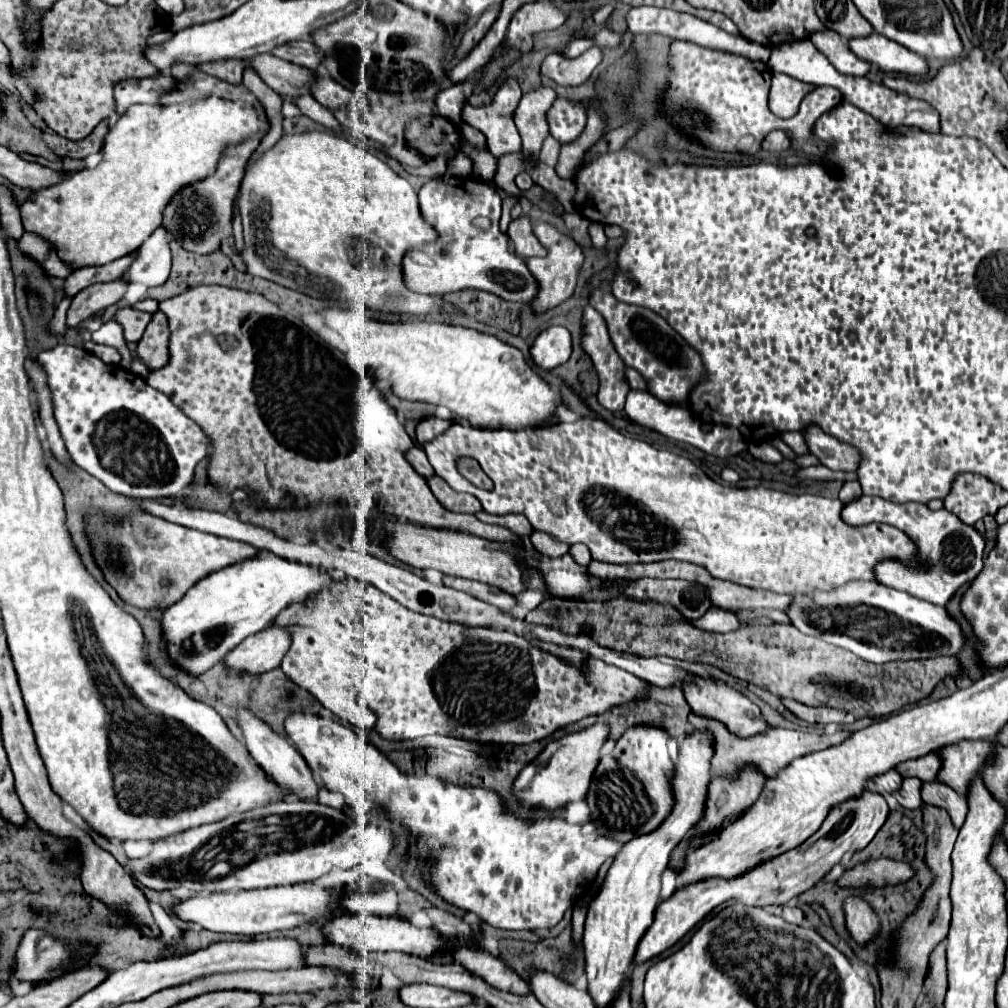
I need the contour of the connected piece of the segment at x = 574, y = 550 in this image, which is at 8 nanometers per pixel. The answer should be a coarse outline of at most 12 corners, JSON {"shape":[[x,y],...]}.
{"shape":[[572,545],[570,553],[580,565],[592,561],[588,547]]}

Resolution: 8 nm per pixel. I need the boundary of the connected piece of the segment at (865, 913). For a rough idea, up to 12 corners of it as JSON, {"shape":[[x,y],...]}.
{"shape":[[846,899],[846,927],[858,943],[878,933],[880,921],[864,901]]}

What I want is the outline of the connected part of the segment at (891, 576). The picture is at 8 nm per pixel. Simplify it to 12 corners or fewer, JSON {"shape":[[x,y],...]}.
{"shape":[[858,497],[852,525],[886,523],[924,567],[888,561],[876,579],[946,605],[984,567],[984,537],[954,513]]}

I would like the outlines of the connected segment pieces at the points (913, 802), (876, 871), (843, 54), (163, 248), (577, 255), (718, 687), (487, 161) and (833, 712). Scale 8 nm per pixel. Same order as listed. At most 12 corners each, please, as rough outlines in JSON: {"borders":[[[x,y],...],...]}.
{"borders":[[[904,779],[892,793],[906,809],[922,809],[922,781]],[[892,859],[862,863],[844,871],[840,885],[888,885],[914,875]],[[838,33],[810,41],[838,73],[864,77],[870,63],[852,55]],[[158,227],[124,273],[156,287],[170,275],[170,233]],[[550,223],[534,233],[546,257],[526,258],[540,281],[538,313],[574,293],[584,251]],[[694,673],[680,683],[692,711],[740,737],[768,727],[728,683]],[[466,141],[462,147],[474,161],[474,177],[492,181],[496,157],[476,151]],[[782,699],[792,713],[808,723],[840,723],[840,709],[808,707]]]}

